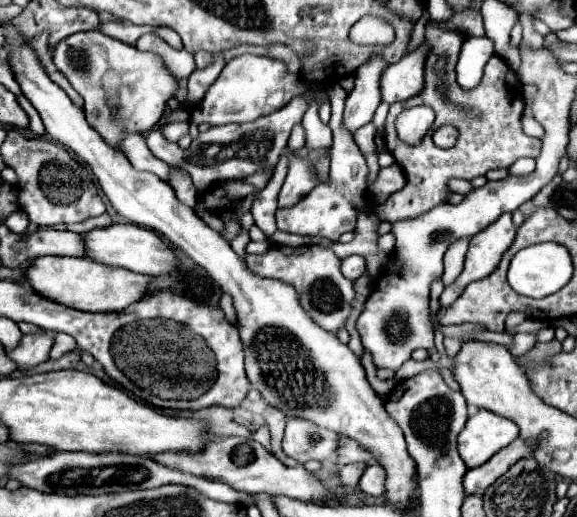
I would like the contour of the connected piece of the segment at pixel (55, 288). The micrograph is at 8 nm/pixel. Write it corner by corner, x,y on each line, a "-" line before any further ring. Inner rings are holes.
37,257
25,269
25,279
31,289
45,299
61,303
65,307
73,307
79,311
123,311
129,303
135,303
145,295
149,275
139,275
121,267
105,267
101,263
93,263
85,257

